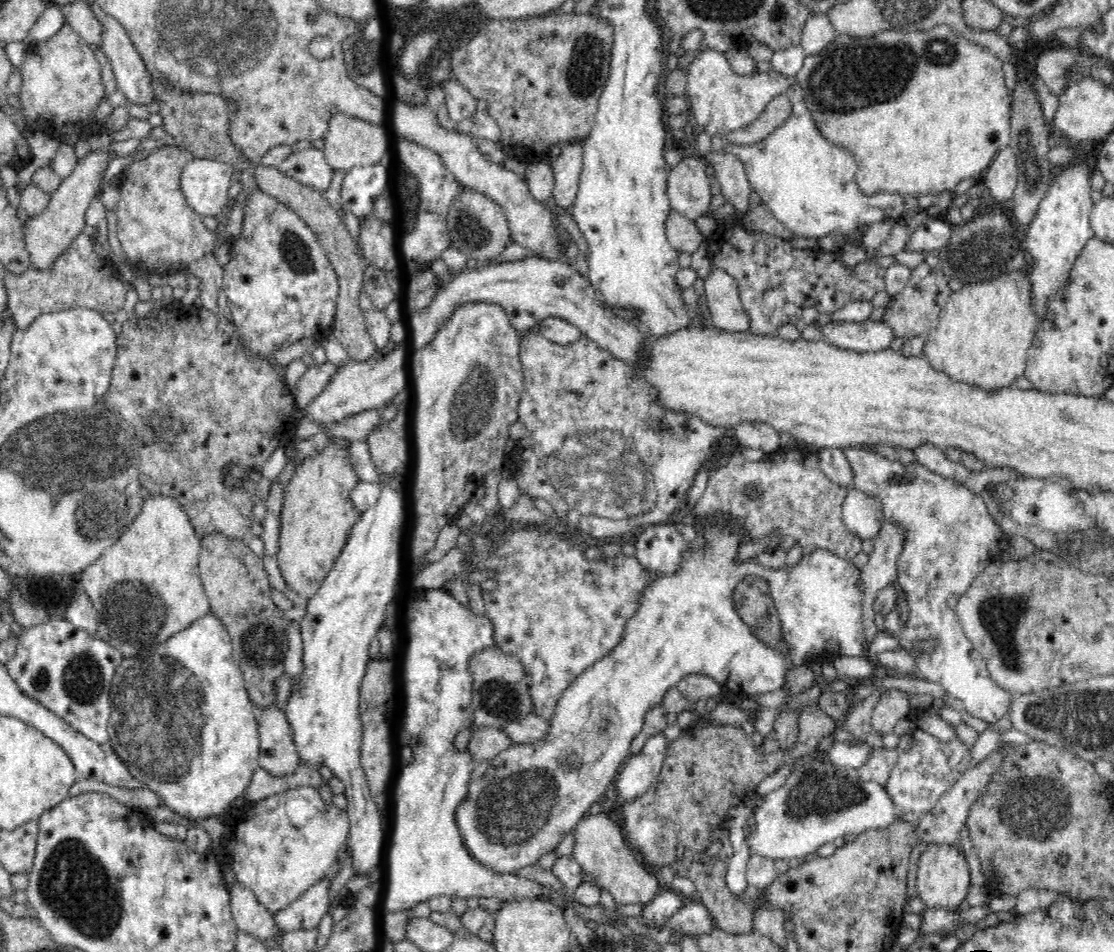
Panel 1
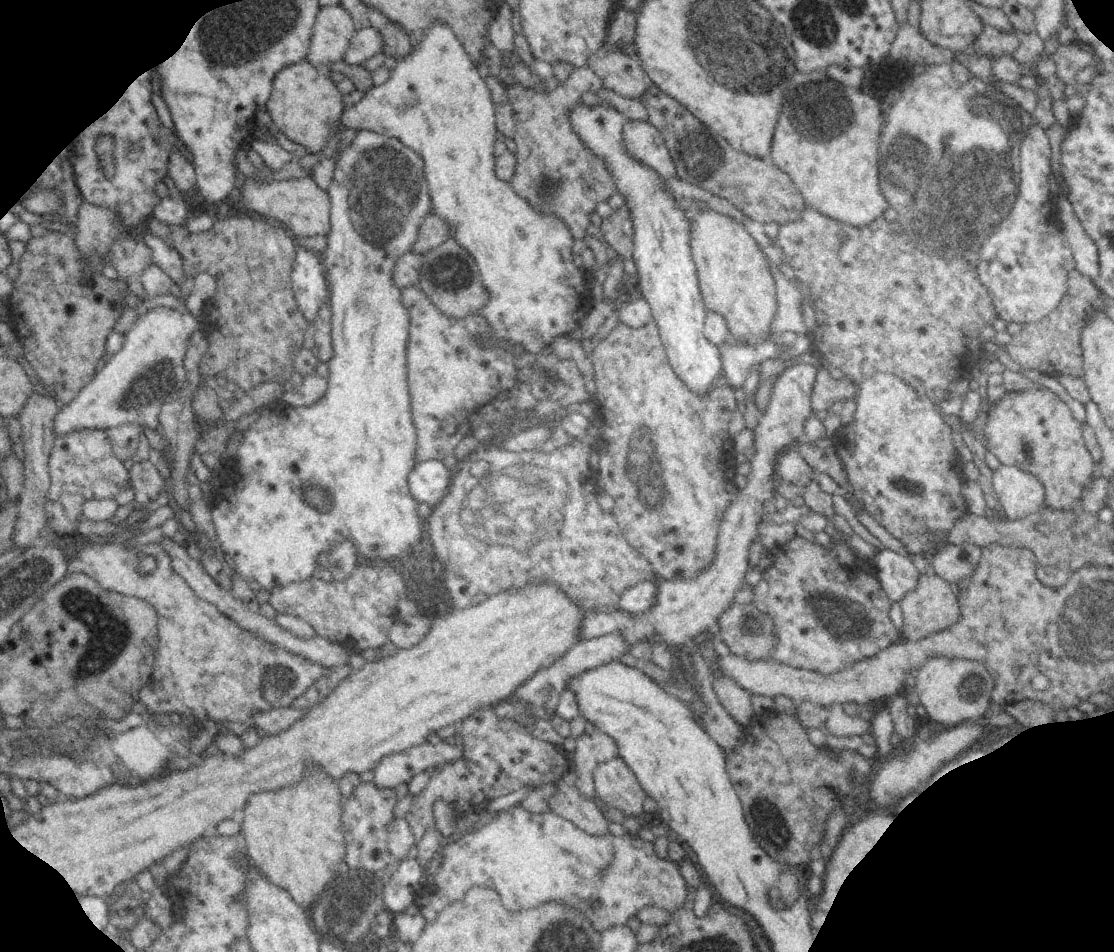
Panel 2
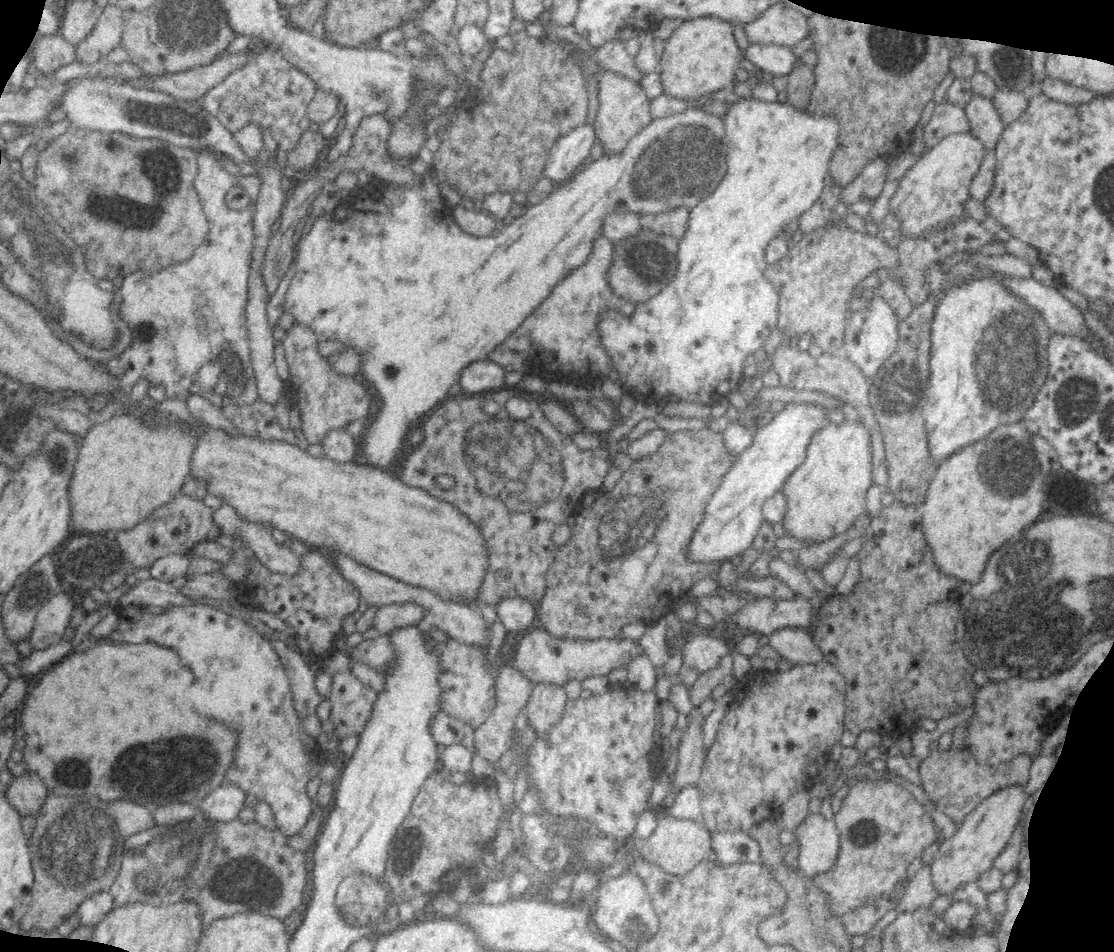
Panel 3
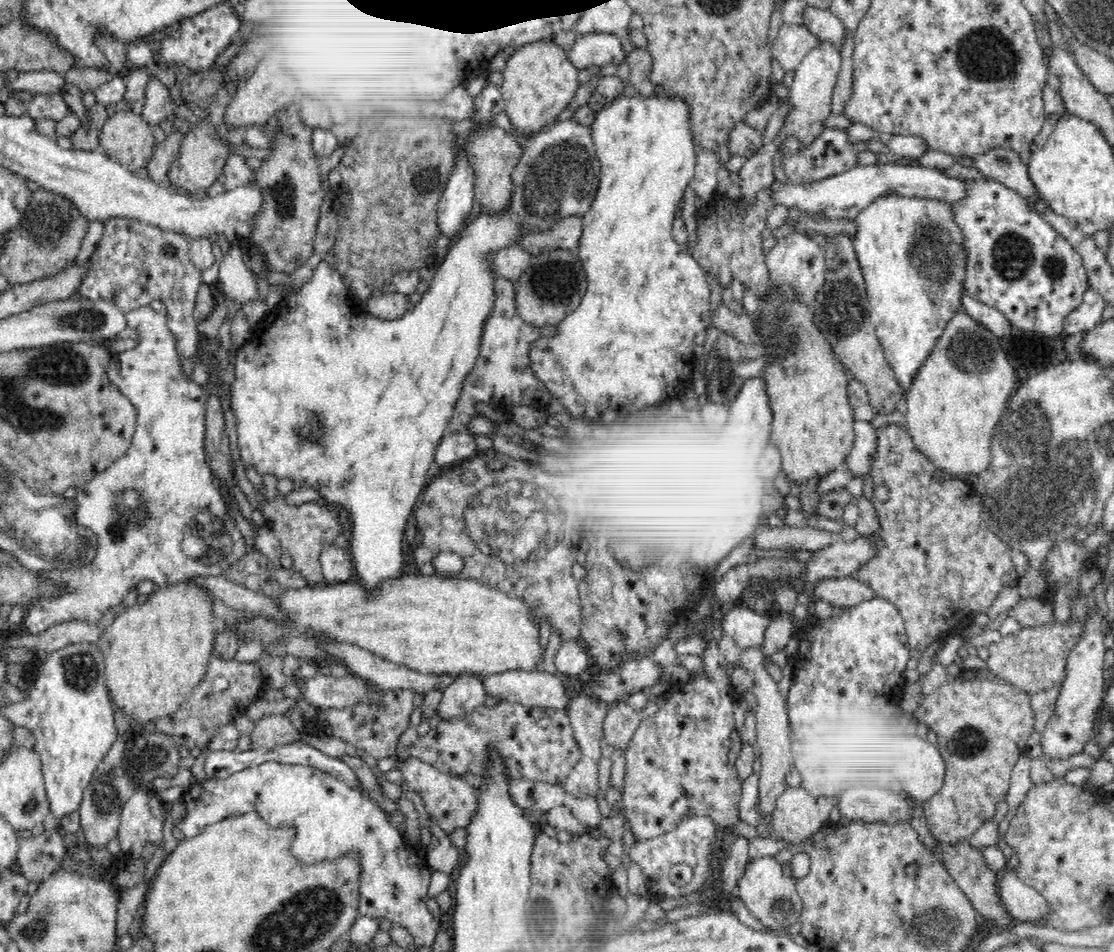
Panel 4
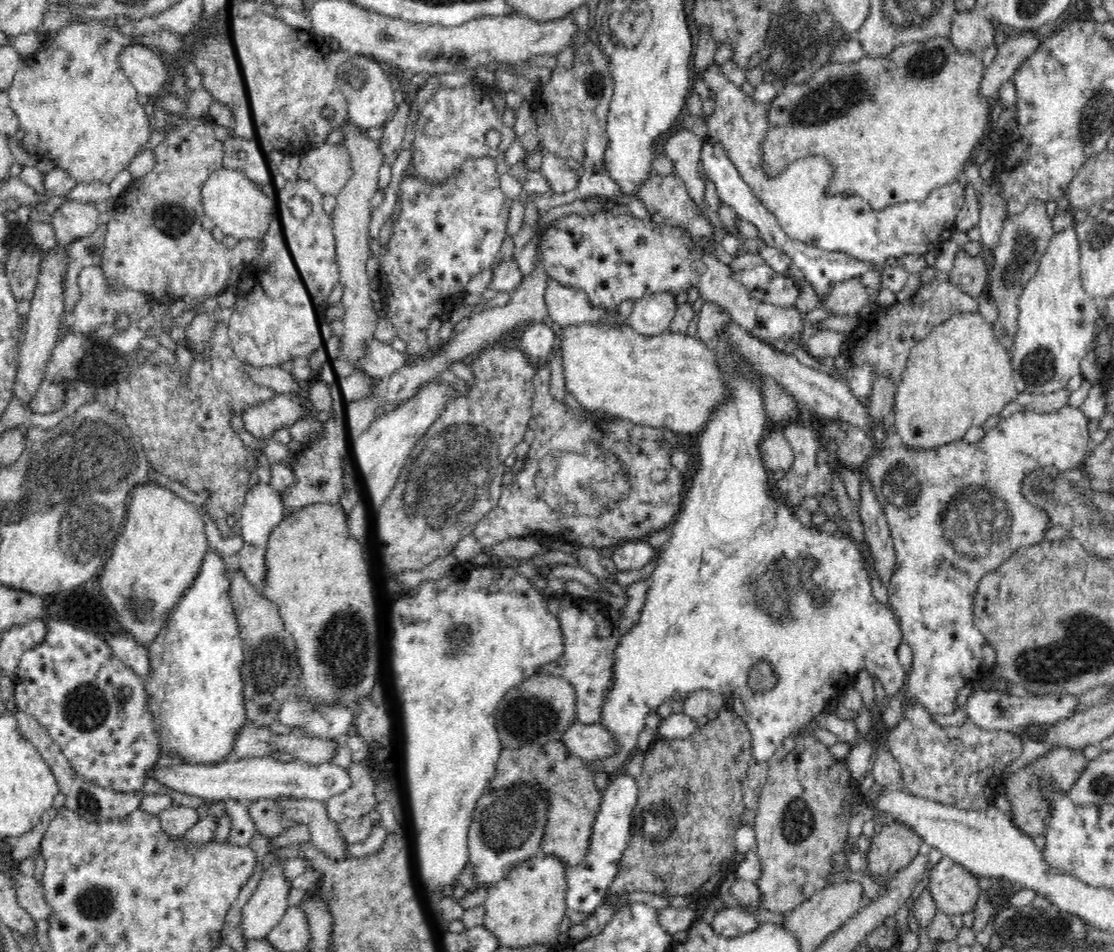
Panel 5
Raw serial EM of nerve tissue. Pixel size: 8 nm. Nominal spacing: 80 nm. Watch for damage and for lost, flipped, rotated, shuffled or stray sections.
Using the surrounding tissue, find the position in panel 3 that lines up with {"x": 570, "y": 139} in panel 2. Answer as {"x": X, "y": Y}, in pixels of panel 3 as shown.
{"x": 834, "y": 284}

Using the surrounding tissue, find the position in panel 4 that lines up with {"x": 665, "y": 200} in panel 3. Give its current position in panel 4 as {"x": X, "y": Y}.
{"x": 557, "y": 222}

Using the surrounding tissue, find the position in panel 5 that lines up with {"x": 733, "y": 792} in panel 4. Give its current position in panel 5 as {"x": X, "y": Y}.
{"x": 394, "y": 190}

